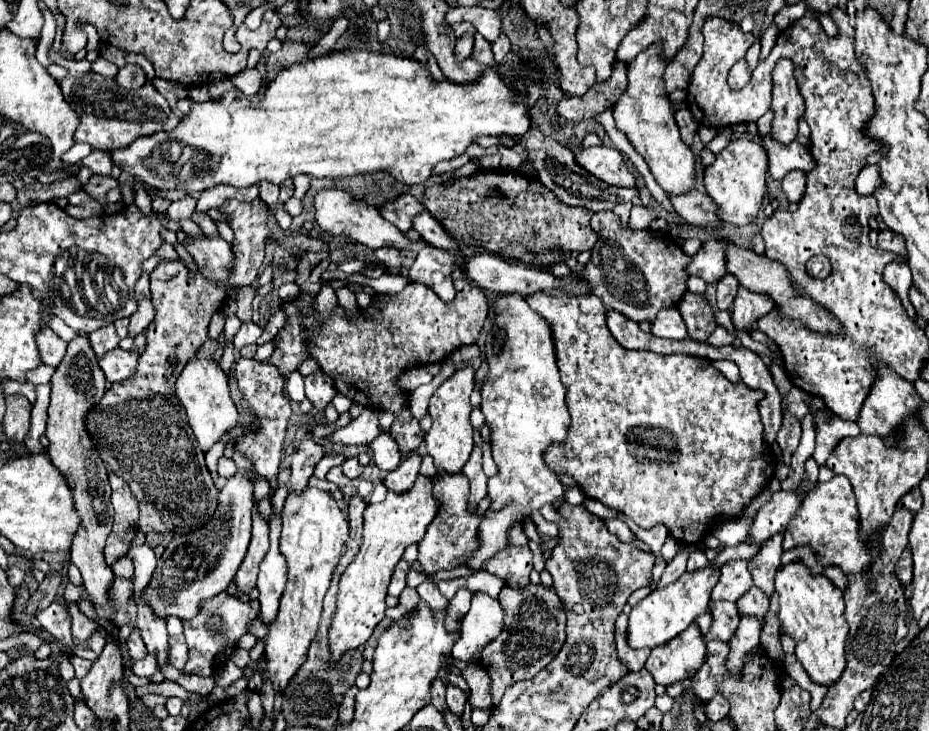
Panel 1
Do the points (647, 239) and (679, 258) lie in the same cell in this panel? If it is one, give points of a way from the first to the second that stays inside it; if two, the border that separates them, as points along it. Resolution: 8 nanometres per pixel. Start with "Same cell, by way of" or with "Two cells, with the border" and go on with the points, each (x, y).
Same cell, by way of (661, 250)

